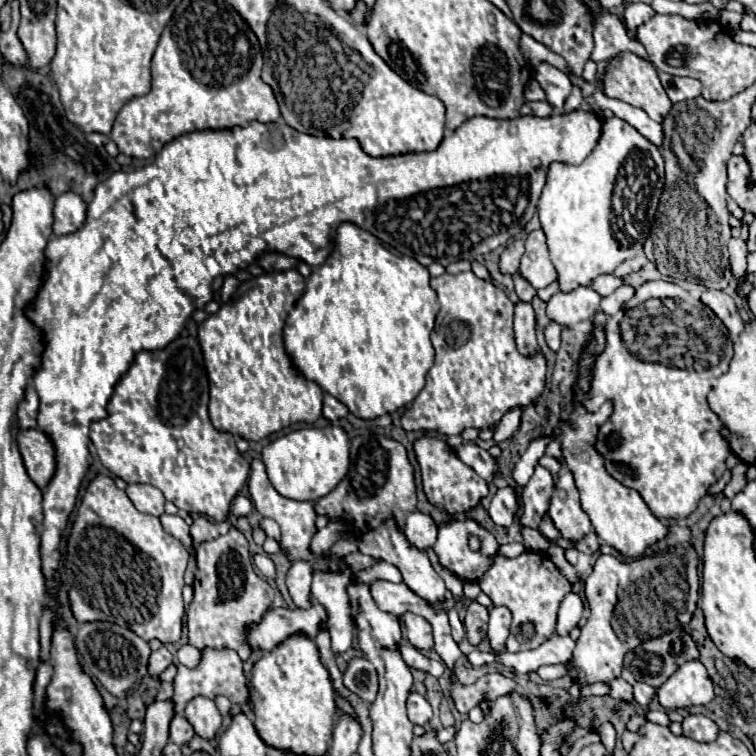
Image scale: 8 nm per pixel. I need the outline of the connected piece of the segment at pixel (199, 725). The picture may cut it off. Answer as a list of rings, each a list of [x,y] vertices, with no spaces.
[[[197,696],[187,704],[185,718],[195,728],[195,734],[199,734],[203,740],[211,740],[221,728],[221,714],[215,702],[203,696]]]

